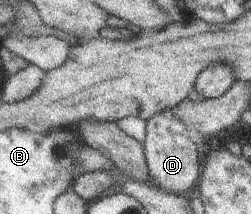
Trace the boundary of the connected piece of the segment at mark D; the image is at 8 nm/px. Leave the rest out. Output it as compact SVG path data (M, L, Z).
M172 109L158 113L147 121L147 139L144 142L152 182L172 194L186 194L200 180L200 154L197 138L190 134L185 124L172 114Z

